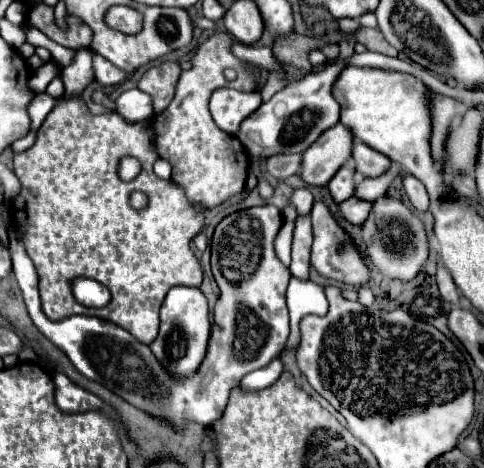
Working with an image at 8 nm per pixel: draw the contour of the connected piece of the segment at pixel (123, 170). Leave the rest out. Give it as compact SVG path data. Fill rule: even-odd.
M125 157L118 167L118 175L123 181L133 180L141 171L139 162L132 157Z

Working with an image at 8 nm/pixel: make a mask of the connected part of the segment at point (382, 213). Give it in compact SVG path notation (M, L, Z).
M389 196L373 202L373 212L363 224L361 250L365 252L367 260L375 270L379 270L387 278L399 278L399 280L415 278L429 256L427 234L421 220L407 206Z

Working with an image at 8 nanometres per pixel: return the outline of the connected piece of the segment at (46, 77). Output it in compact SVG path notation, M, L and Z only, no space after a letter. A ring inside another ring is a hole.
M47 62L47 64L43 64L41 68L33 70L33 72L31 72L31 78L29 78L31 90L36 93L45 92L49 82L55 78L55 74L57 74L57 68L55 68L55 64L51 64L51 62Z

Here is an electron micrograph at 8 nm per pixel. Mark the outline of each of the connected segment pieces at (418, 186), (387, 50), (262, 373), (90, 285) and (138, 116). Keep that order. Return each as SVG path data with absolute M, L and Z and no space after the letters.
M405 176L403 178L403 186L405 186L405 192L413 204L415 210L419 212L427 212L429 210L429 196L427 196L427 190L423 186L421 180L417 180L415 176Z
M361 26L353 34L353 40L361 42L371 52L379 52L379 54L385 54L385 56L397 56L397 50L383 38L383 34L377 28L363 28Z
M273 360L269 366L259 368L259 370L253 370L251 374L247 374L247 376L241 380L239 388L245 390L245 392L257 392L257 390L263 390L263 388L275 384L275 380L279 378L281 372L283 372L281 360Z
M79 277L71 282L73 288L73 296L77 298L79 304L83 306L93 306L93 308L103 308L109 304L111 300L111 292L107 290L107 286L103 286L97 280L91 278Z
M139 88L123 92L115 103L116 112L129 122L147 120L154 113L151 97Z

